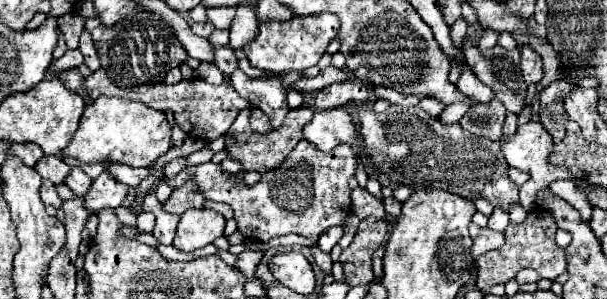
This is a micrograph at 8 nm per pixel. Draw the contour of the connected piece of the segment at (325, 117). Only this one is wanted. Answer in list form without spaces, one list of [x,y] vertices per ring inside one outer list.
[[[343,107],[315,113],[313,119],[303,127],[303,139],[321,151],[331,151],[339,143],[351,145],[357,153],[361,151],[351,115]]]

